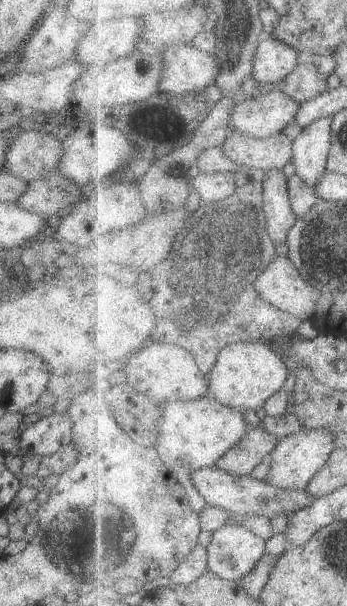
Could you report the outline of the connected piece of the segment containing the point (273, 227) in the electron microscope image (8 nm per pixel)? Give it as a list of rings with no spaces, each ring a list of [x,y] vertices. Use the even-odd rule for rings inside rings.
[[[283,169],[267,171],[265,180],[265,211],[269,219],[269,232],[277,243],[279,254],[287,257],[291,251],[289,234],[299,221],[292,206],[289,180]]]

